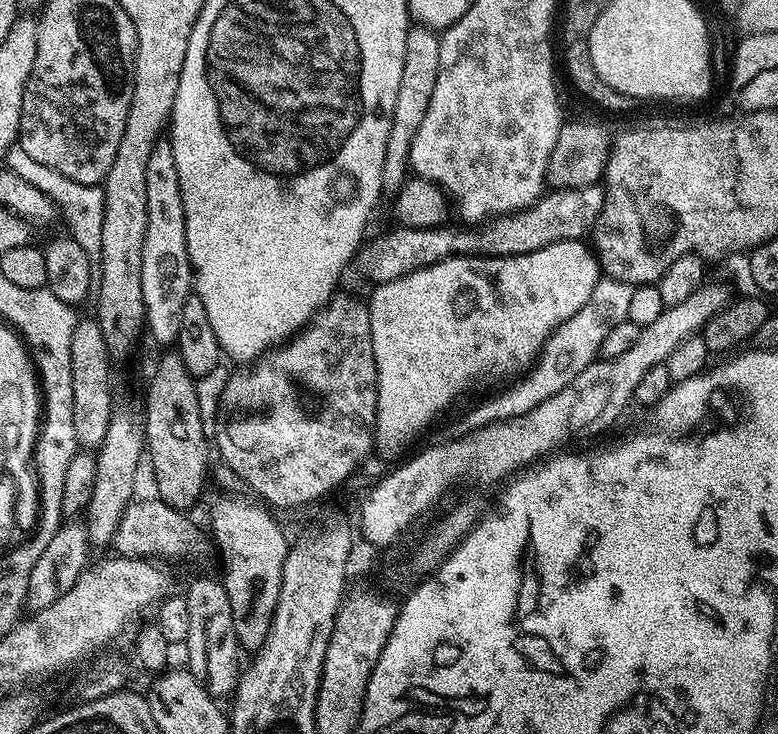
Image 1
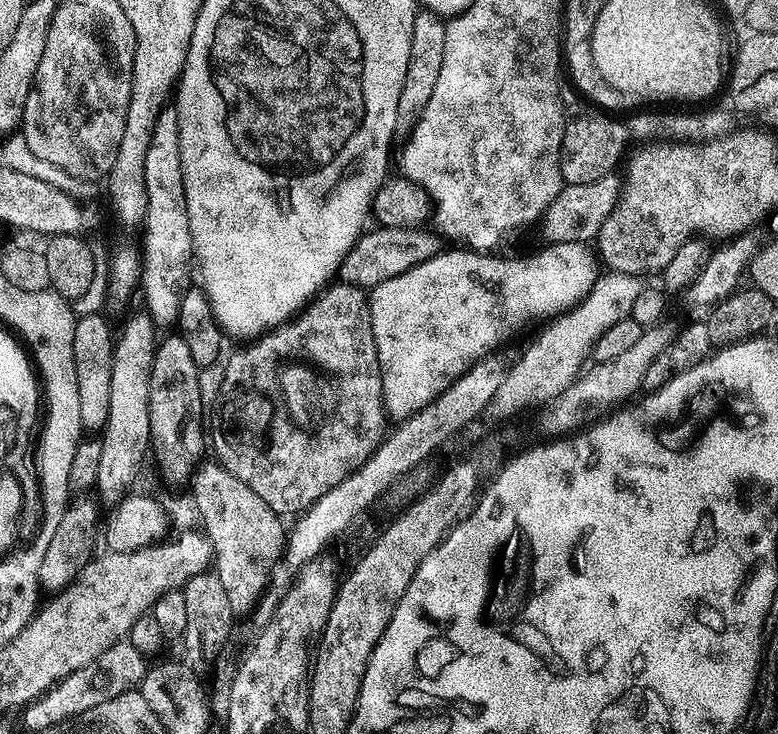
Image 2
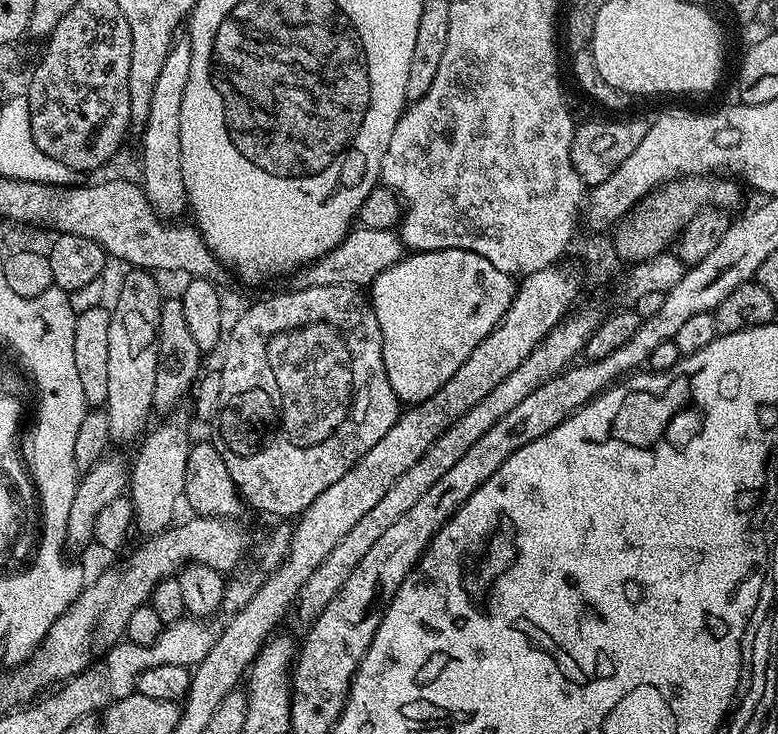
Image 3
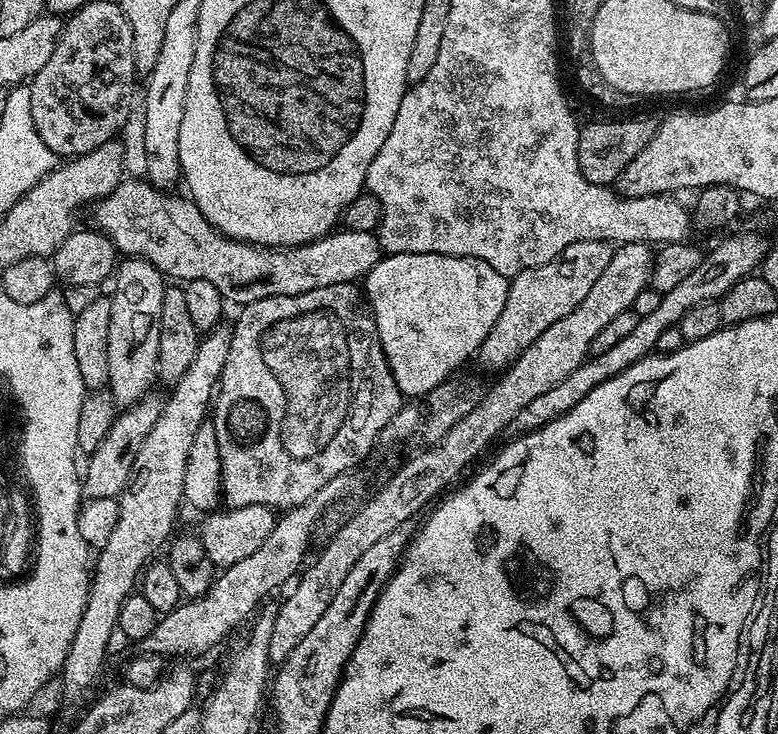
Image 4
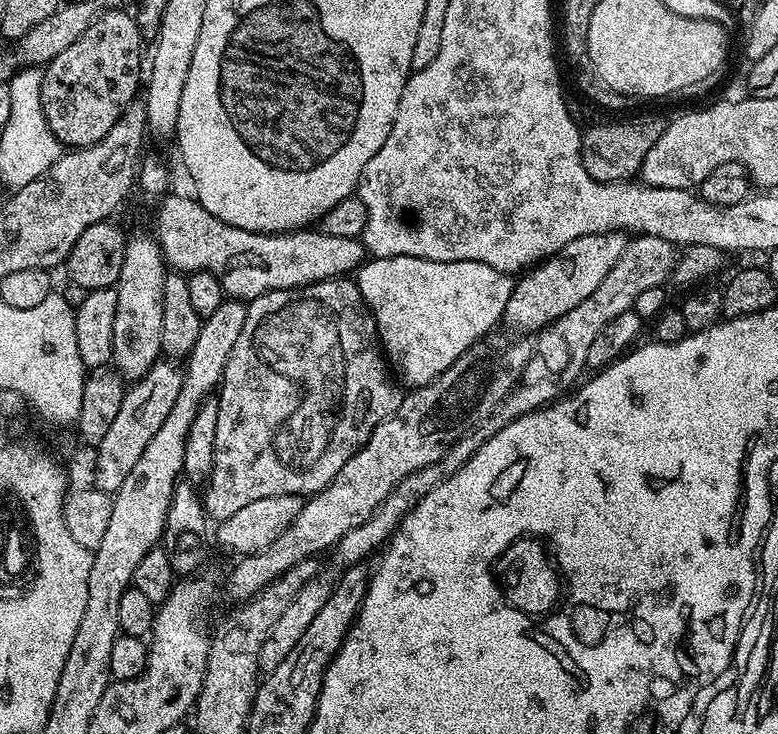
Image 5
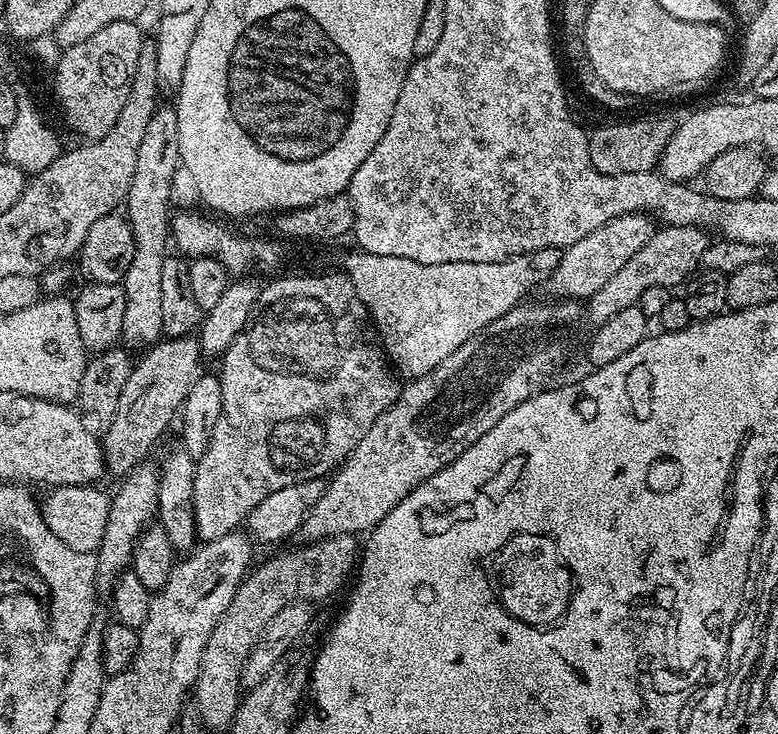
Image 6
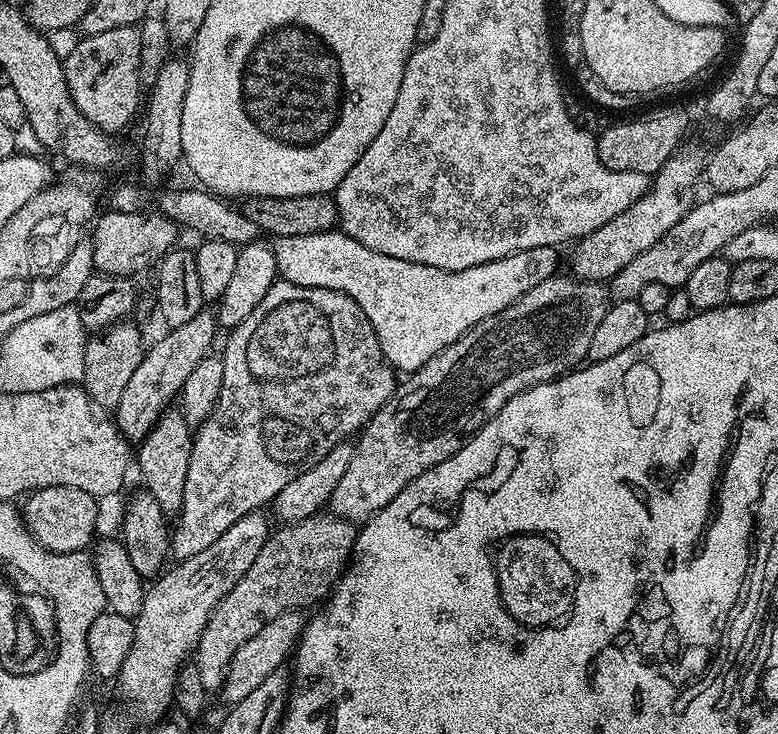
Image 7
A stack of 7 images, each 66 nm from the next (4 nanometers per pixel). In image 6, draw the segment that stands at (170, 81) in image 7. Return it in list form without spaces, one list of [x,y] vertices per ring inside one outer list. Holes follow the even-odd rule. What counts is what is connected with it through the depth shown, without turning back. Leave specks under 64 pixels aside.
[[[157,107],[138,146],[134,179],[130,182],[126,201],[126,219],[132,228],[136,249],[134,262],[130,262],[130,270],[126,270],[122,281],[126,294],[126,314],[122,318],[120,344],[136,354],[143,353],[153,344],[159,344],[162,339],[162,262],[166,255],[163,248],[164,243],[167,245],[170,240],[168,207],[172,204],[172,183],[176,180],[176,171],[179,173],[181,168],[178,114],[175,107]]]

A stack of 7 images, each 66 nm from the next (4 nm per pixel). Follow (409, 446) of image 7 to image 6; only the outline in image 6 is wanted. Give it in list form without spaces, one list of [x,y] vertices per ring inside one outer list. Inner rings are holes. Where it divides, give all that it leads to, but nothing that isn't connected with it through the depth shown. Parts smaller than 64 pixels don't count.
[[[578,300],[548,302],[552,304],[528,304],[521,302],[511,308],[502,318],[490,322],[478,334],[471,336],[446,362],[442,362],[433,372],[408,380],[401,387],[400,397],[366,430],[366,438],[354,446],[354,450],[344,459],[343,464],[331,473],[322,498],[314,502],[310,514],[302,522],[298,536],[301,541],[311,542],[327,536],[350,536],[367,534],[375,528],[410,490],[414,490],[426,478],[438,474],[454,458],[458,458],[486,430],[494,430],[514,406],[533,395],[536,383],[548,376],[556,368],[556,363],[568,352],[576,327],[585,319],[586,312]]]

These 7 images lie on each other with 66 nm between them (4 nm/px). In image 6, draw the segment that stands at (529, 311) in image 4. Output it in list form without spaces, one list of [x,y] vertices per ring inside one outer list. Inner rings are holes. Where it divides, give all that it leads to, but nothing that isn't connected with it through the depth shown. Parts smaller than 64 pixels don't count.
[[[631,212],[618,218],[610,218],[610,222],[598,226],[598,230],[593,230],[586,234],[586,238],[581,238],[561,251],[558,267],[546,282],[546,289],[548,288],[549,294],[552,295],[549,297],[587,301],[589,296],[602,290],[602,286],[606,286],[606,282],[614,278],[614,273],[622,270],[622,265],[630,262],[630,258],[634,258],[634,254],[638,254],[638,250],[642,250],[646,242],[650,242],[657,230],[653,217],[646,212]]]

